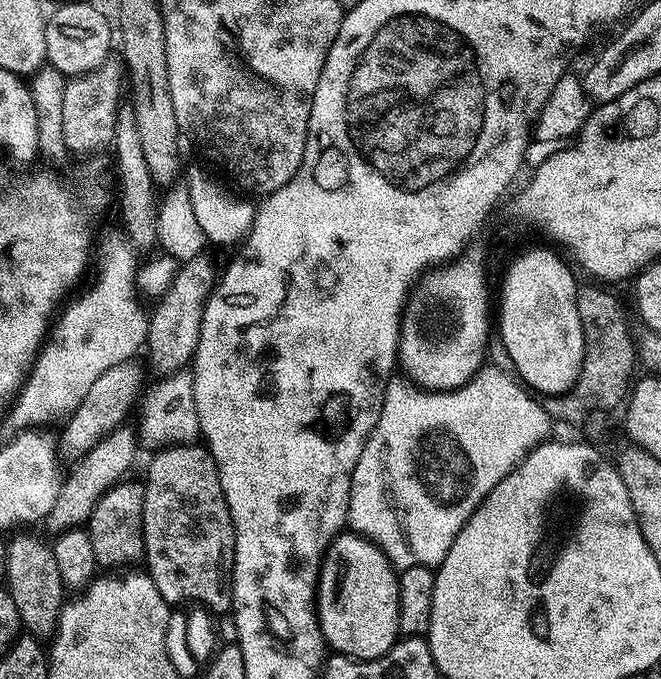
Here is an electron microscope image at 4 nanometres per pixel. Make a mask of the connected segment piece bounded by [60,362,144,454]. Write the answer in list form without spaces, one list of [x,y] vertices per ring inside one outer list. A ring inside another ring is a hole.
[[[136,362],[119,364],[98,377],[94,386],[90,386],[86,398],[82,398],[80,405],[67,419],[68,425],[64,428],[63,436],[62,434],[60,436],[63,445],[65,442],[67,450],[74,451],[75,454],[88,452],[103,436],[121,427],[127,421],[124,419],[127,418],[128,411],[131,410],[132,403],[135,402],[136,395],[140,392],[140,383],[143,380],[144,376],[140,373]]]

